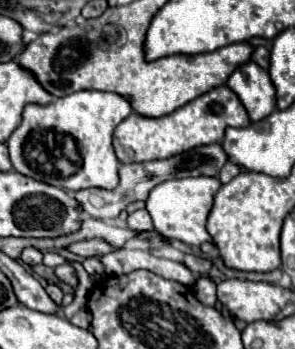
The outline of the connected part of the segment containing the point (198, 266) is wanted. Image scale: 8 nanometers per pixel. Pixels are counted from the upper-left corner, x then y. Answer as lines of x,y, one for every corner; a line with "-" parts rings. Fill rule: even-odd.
186,255
182,263
184,263
194,275
198,275
198,273
208,273
210,267
212,267
212,261
202,259
202,257
196,257
196,255

